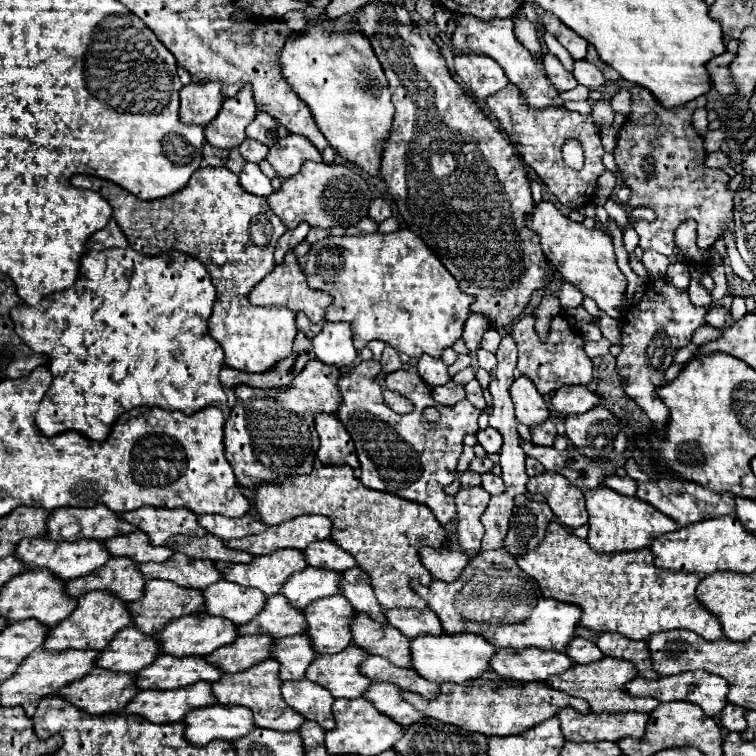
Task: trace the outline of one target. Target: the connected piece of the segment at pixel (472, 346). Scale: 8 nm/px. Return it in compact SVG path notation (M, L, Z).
M470 314L466 324L464 324L464 332L462 332L462 340L466 342L468 352L476 352L480 348L480 338L486 330L486 320L482 314Z

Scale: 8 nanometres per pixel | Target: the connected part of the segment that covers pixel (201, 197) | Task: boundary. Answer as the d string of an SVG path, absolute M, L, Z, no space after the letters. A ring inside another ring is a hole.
M220 166L220 168L198 168L188 186L184 186L182 190L174 192L172 196L166 198L158 198L158 200L140 200L138 196L130 194L128 190L124 190L122 186L110 182L110 180L102 180L90 174L76 174L72 176L72 186L76 188L86 188L86 190L94 190L98 192L102 198L108 200L108 204L114 210L114 220L120 224L122 232L126 234L130 248L134 248L136 252L142 254L156 254L156 252L166 252L166 250L180 250L180 252L188 252L190 256L194 256L196 260L200 260L202 264L208 264L208 272L215 282L217 298L212 308L212 316L210 316L210 336L214 336L220 346L224 348L224 364L242 372L266 372L270 370L280 358L286 358L292 352L292 342L294 336L298 332L296 328L296 314L288 312L286 308L276 308L276 306L252 306L248 302L248 294L250 290L264 280L272 270L274 270L274 246L278 242L278 238L286 232L284 224L278 220L278 216L270 210L266 198L254 196L250 192L246 192L240 184L238 184L238 176L234 172L230 172L228 168ZM212 248L218 248L222 252L226 252L228 256L227 262L220 268L214 266L208 260L208 252Z

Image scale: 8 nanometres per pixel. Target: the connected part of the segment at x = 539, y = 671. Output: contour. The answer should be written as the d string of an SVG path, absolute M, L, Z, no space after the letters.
M500 648L492 658L490 668L502 678L510 678L516 682L544 682L548 676L562 674L572 668L572 658L562 652L546 652L546 650L508 650Z

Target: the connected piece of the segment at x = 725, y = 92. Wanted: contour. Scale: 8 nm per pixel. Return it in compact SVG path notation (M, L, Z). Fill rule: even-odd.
M724 52L720 56L714 56L710 60L710 64L706 66L706 70L710 74L712 90L716 90L722 96L730 96L730 94L736 92L734 84L732 84L732 78L730 78L730 72L728 72L728 64L732 60L734 60L734 54L732 52Z

